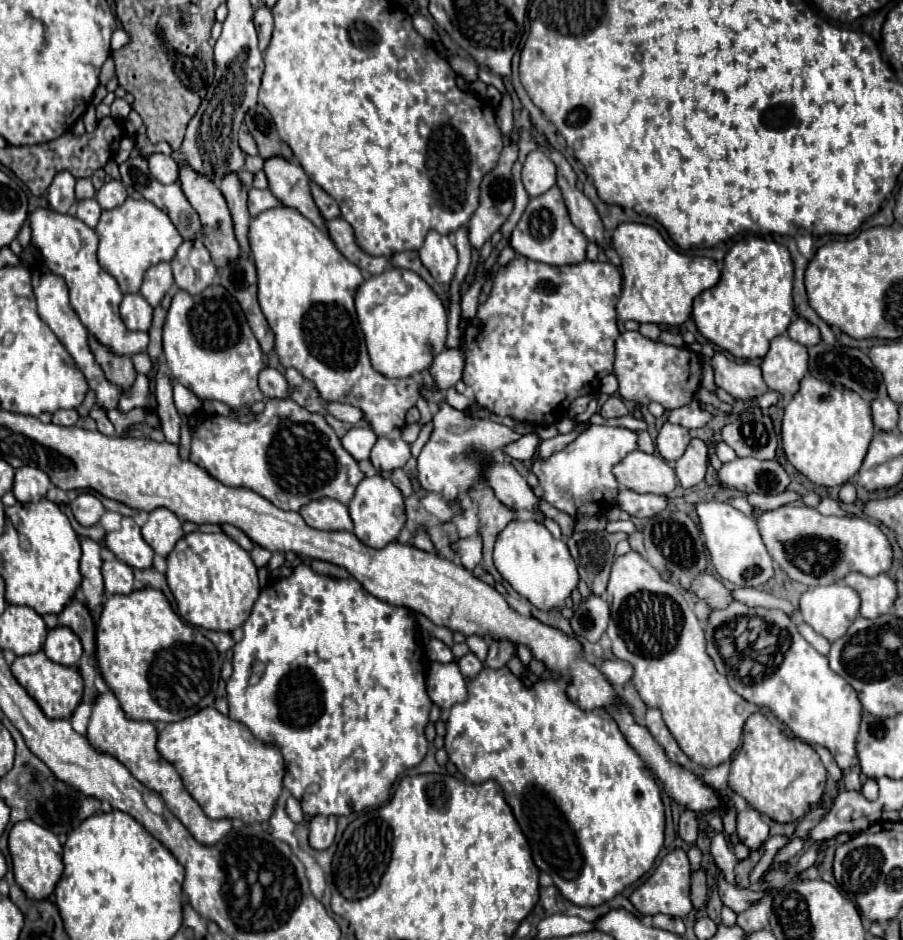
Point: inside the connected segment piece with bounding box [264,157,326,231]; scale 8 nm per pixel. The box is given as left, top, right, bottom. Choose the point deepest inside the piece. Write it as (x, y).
(290, 185)

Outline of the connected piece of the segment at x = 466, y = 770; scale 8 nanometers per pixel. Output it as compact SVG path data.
M482 667L476 677L466 679L468 699L450 709L444 749L468 781L494 779L502 787L506 803L530 841L536 867L554 879L562 897L578 907L594 907L648 873L664 845L666 819L656 775L628 745L606 709L582 711L566 695L570 683L570 677L558 675L526 687L508 667Z

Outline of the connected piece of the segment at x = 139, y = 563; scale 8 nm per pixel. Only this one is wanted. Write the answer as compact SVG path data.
M122 517L120 529L108 531L104 545L106 545L120 561L128 563L130 567L136 567L136 569L152 567L154 551L152 551L152 547L142 539L140 527L134 523L132 517Z

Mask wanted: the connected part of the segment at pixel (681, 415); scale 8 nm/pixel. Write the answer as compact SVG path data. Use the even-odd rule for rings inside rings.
M692 399L690 405L684 405L684 407L678 407L678 409L670 411L670 415L668 415L670 423L678 423L686 429L704 427L710 419L712 419L712 415L696 399Z

